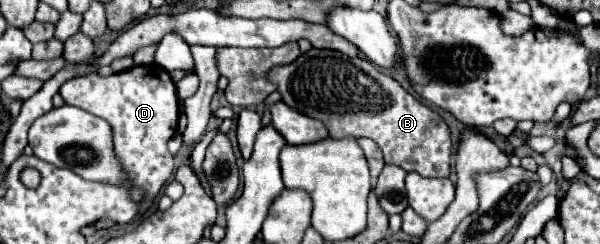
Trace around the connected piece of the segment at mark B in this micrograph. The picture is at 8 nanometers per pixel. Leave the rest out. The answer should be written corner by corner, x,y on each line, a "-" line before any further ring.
311,49
299,55
297,61
289,65
275,65
269,71
269,81
277,85
277,91
281,93
285,105
297,109
303,115
323,121
331,137
369,137
381,147
385,163
399,165
405,171
417,171
423,177
449,177
453,155
449,125
441,119
439,113
409,95
391,75
381,73
371,61
365,61
363,57
347,57
331,49

